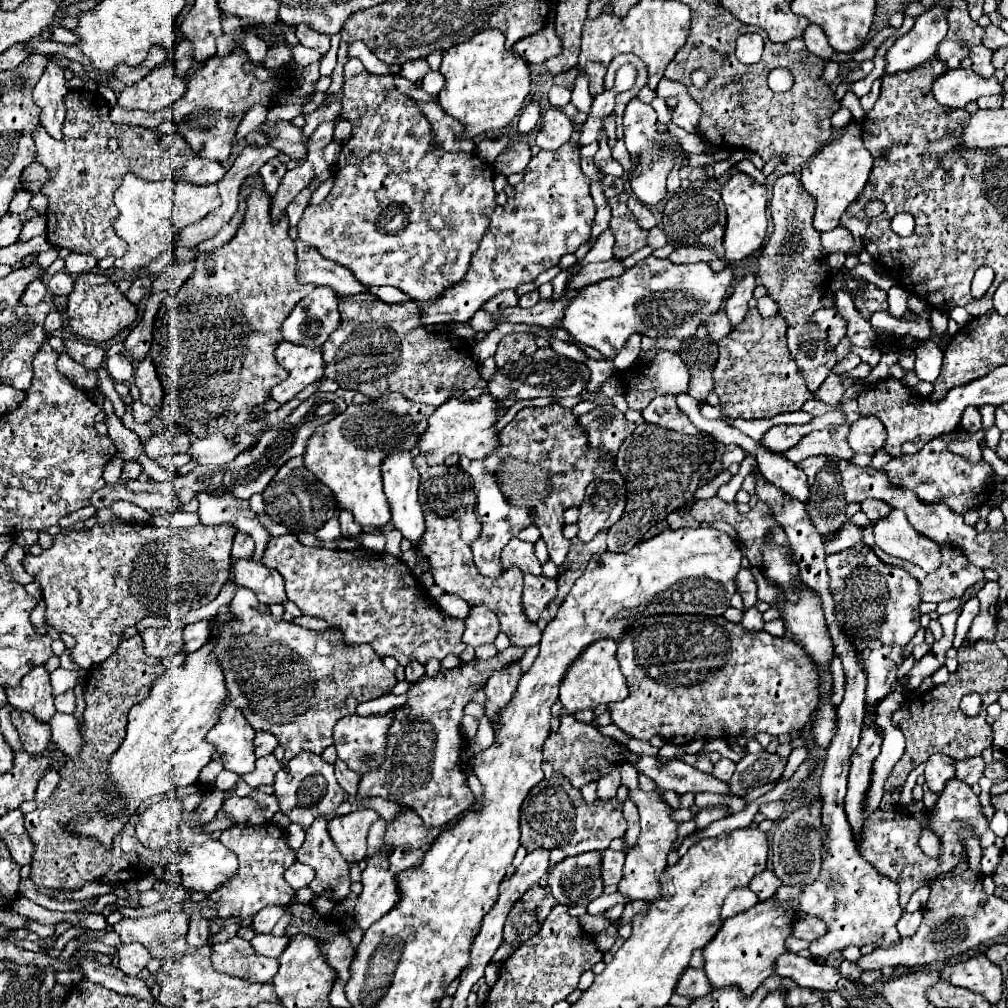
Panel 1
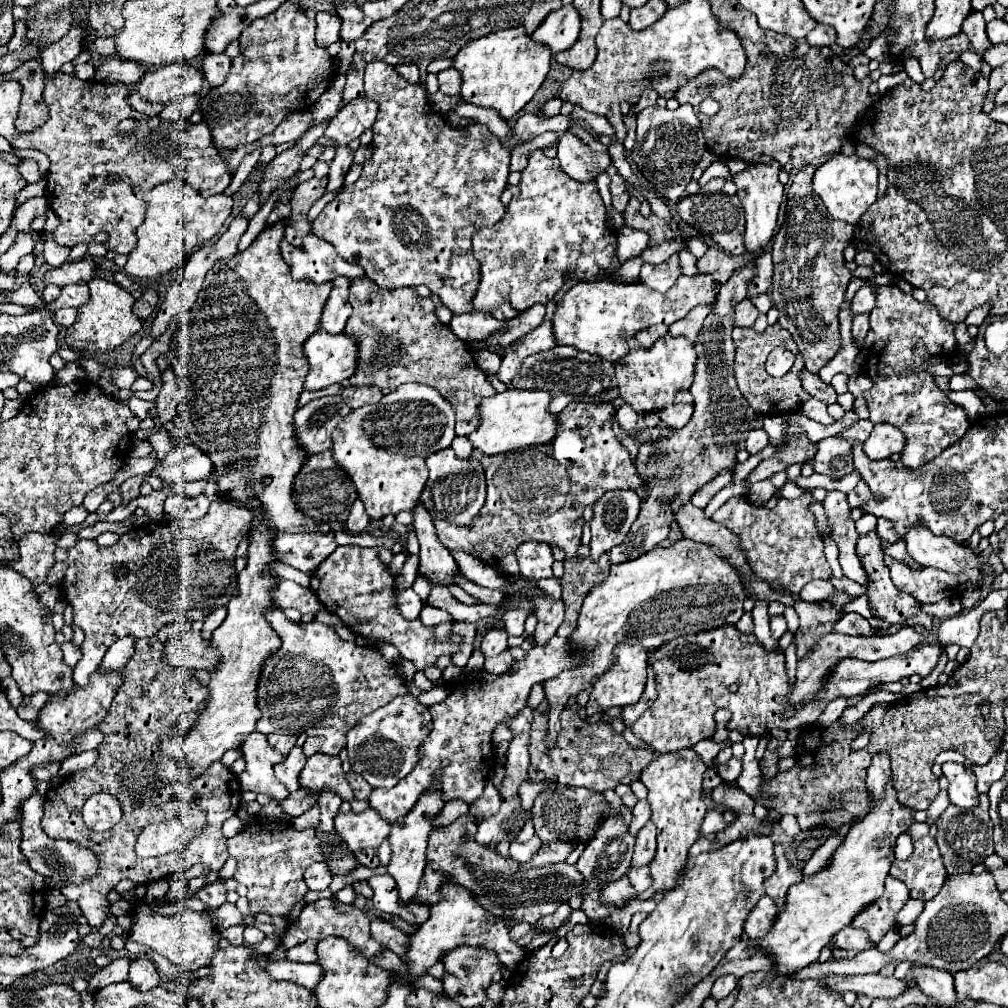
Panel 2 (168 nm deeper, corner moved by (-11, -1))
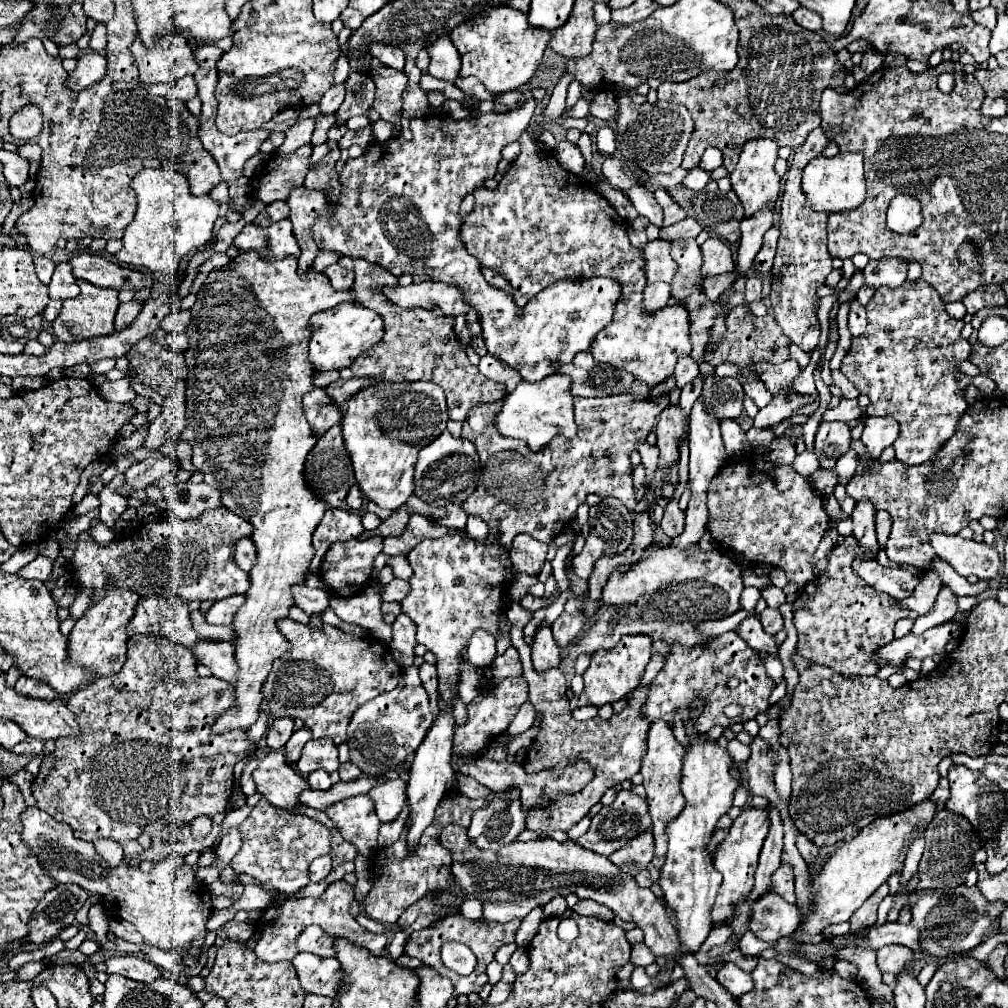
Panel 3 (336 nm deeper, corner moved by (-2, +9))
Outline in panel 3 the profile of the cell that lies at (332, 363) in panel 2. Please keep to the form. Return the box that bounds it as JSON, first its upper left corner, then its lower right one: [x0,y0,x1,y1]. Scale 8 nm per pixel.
[310,301,382,371]

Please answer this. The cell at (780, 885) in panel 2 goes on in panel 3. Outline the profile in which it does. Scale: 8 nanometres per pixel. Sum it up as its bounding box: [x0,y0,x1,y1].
[770,863,796,903]

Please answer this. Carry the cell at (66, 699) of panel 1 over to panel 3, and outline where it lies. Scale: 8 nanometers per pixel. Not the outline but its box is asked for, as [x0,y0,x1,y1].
[72,505,252,603]

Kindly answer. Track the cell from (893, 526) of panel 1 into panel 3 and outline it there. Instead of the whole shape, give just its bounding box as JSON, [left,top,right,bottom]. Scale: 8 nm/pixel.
[928,533,1002,579]

